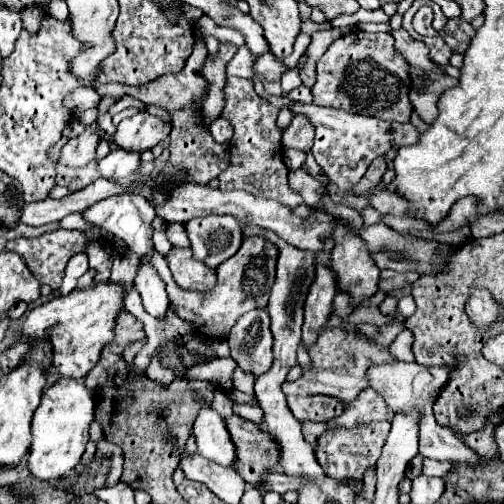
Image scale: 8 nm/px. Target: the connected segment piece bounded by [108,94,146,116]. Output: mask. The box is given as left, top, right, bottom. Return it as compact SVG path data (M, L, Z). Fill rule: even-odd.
M125 94L118 99L108 110L108 112L114 116L116 113L129 108L129 107L136 107L140 109L140 111L146 111L146 105L143 104L141 101L135 99L134 97Z

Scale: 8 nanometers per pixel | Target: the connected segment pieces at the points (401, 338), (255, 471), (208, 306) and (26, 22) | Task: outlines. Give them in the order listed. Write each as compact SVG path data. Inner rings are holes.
M405 328L388 347L389 352L399 361L414 362L413 342L413 333Z
M238 415L228 417L224 423L228 427L228 433L232 435L232 443L236 443L234 471L246 483L258 487L262 479L270 473L270 469L278 465L278 445L266 431L260 431L256 423L246 421Z
M244 237L240 251L236 251L236 255L232 255L232 259L226 259L216 269L218 283L208 293L176 291L176 283L172 279L168 263L166 263L164 255L160 255L156 251L152 251L152 255L146 255L144 261L150 259L150 265L156 269L160 279L166 283L170 305L182 321L192 323L194 331L206 339L226 339L228 331L232 329L232 325L238 321L240 315L244 315L246 311L252 311L252 309L266 309L270 289L272 289L272 283L276 277L276 255L278 255L278 251L276 251L276 245L272 245L272 241L262 239L262 237Z
M26 9L22 11L22 27L30 33L36 33L40 28L41 18L44 12L40 9Z

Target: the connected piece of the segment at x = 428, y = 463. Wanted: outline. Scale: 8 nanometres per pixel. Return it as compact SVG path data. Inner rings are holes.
M432 459L423 460L423 474L444 478L452 469L452 464L448 461L439 462Z

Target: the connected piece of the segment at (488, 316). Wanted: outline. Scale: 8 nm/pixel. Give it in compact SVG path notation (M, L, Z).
M472 285L472 295L468 297L468 303L466 303L466 313L472 315L470 319L474 321L474 325L484 331L492 321L502 317L502 309L492 301L492 295L488 293L488 289L474 287L474 285Z

